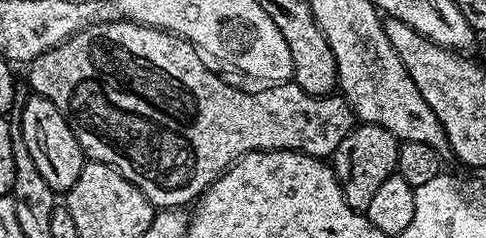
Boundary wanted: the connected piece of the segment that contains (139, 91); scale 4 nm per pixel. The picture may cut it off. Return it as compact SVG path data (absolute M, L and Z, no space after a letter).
M101 21L74 34L58 47L43 53L41 57L36 57L27 66L28 81L32 84L31 92L35 96L50 99L50 103L54 103L54 107L58 107L58 111L62 111L62 115L68 120L68 125L74 131L78 143L91 160L101 161L117 169L127 181L134 183L134 187L138 187L142 191L142 195L146 195L146 199L156 207L184 207L195 202L200 194L209 189L238 158L244 157L248 153L256 153L259 149L289 149L311 157L331 158L332 154L336 152L338 143L342 143L342 139L346 139L348 132L354 128L352 108L348 106L343 96L315 97L302 91L302 87L298 87L294 83L276 83L271 87L260 87L257 93L243 93L242 90L227 85L218 74L211 73L204 66L203 60L205 61L205 58L201 56L196 46L178 35L168 33L165 29L155 29L133 21Z

